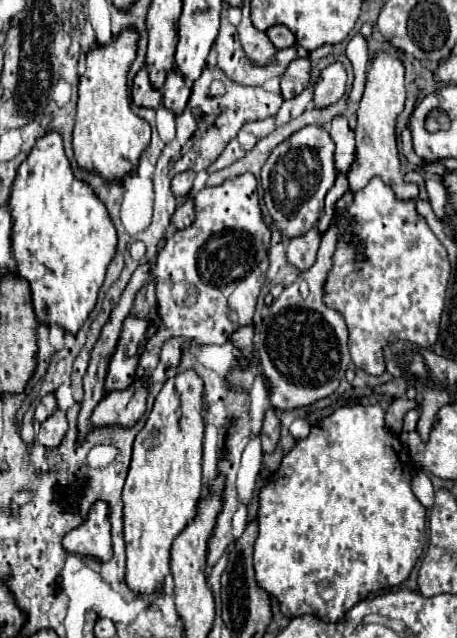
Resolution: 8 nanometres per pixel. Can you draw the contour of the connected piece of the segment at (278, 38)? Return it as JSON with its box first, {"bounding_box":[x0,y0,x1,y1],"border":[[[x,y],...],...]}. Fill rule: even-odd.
{"bounding_box":[266,25,294,49],"border":[[[274,25],[266,31],[268,39],[274,43],[276,49],[284,49],[284,47],[292,47],[294,45],[294,35],[284,27],[284,25]]]}

